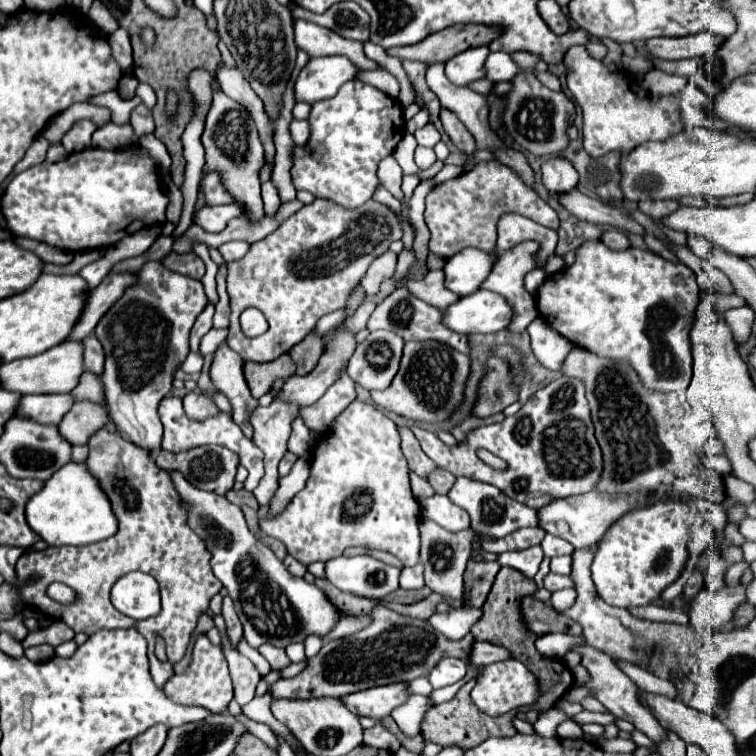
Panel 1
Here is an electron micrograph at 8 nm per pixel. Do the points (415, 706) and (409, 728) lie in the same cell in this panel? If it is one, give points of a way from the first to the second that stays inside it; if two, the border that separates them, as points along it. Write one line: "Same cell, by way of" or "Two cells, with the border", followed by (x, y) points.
Same cell, by way of (409, 717)

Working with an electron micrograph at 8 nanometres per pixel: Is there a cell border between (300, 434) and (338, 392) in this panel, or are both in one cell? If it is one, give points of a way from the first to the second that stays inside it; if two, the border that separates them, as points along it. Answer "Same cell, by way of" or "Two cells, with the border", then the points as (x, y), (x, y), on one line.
Two cells, with the border (300, 414), (302, 415), (302, 418), (304, 418), (304, 422), (308, 425), (310, 432)

